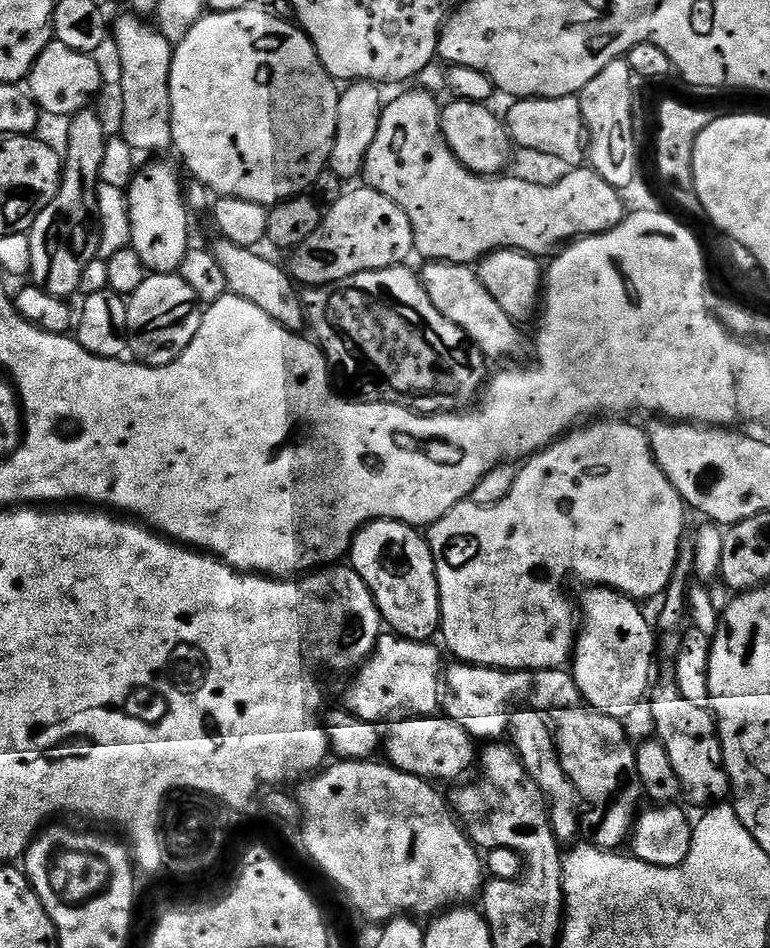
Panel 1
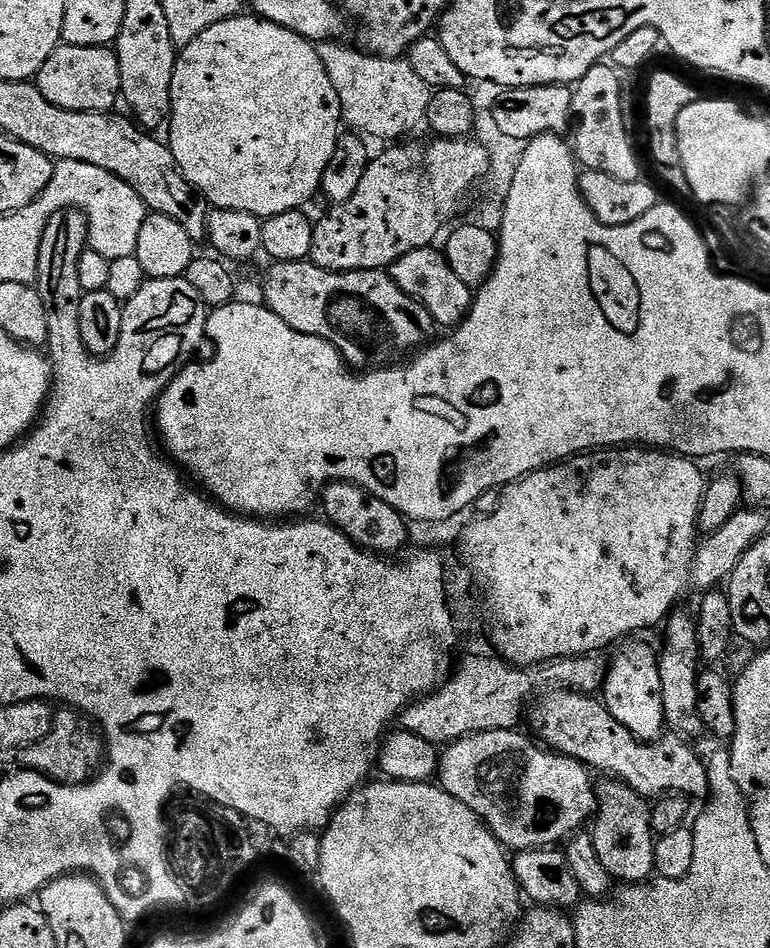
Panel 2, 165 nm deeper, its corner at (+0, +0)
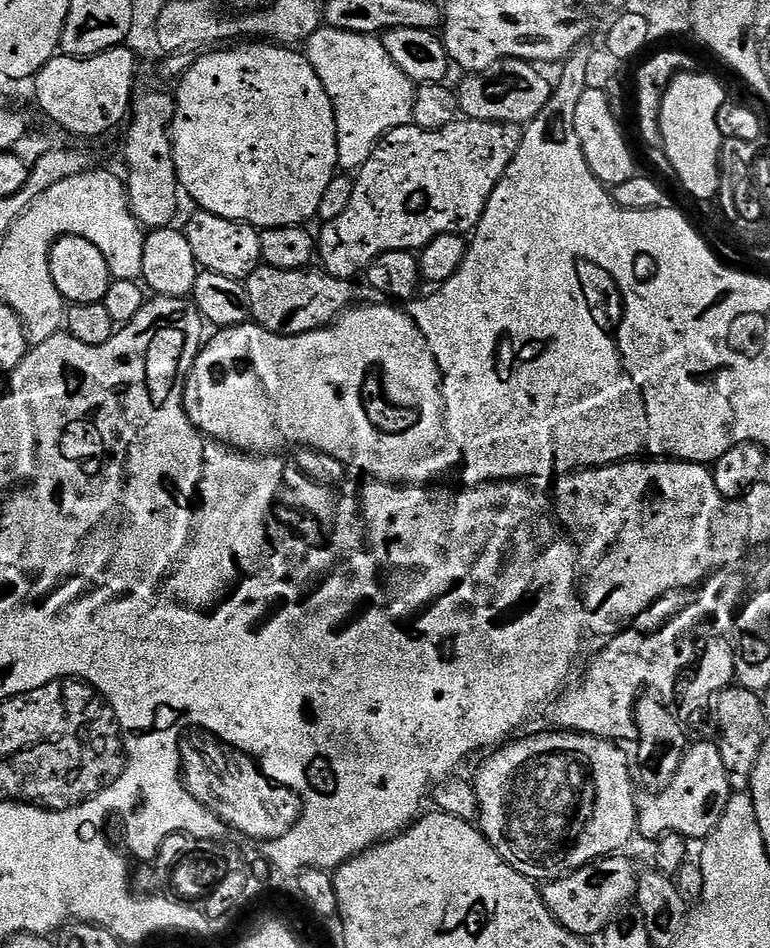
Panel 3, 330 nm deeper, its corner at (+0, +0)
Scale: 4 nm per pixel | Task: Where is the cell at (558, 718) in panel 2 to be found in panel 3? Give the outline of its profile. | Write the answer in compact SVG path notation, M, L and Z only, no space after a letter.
M700 740L687 749L681 766L665 789L648 794L639 801L636 826L639 835L655 842L667 832L683 836L689 842L703 842L720 824L726 802L732 797L732 787L726 778L719 743Z

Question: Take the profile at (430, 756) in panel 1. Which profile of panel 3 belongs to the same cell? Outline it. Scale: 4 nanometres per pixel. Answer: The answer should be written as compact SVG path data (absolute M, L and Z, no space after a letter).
M551 731L541 736L521 735L501 744L483 757L484 765L474 775L480 831L511 868L533 882L569 876L596 860L619 853L638 832L638 795L632 785L628 756L620 749L623 747L582 732Z

